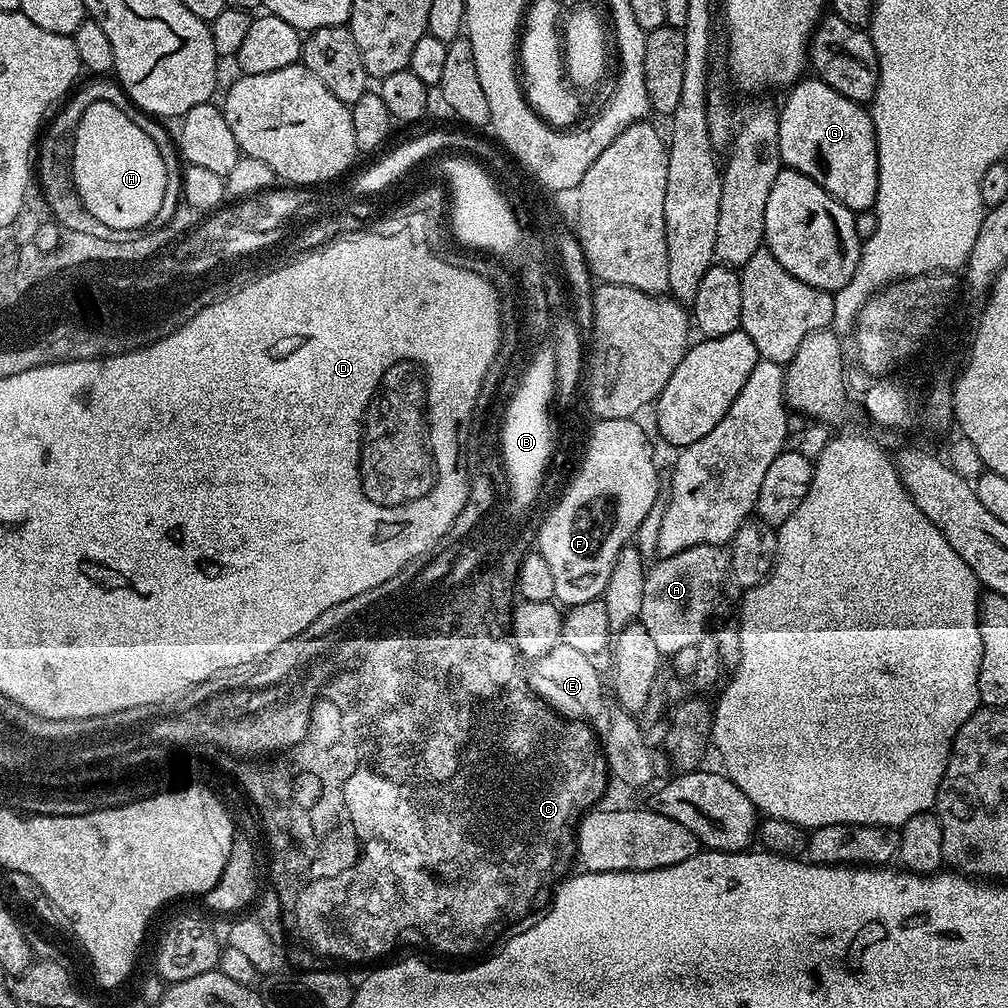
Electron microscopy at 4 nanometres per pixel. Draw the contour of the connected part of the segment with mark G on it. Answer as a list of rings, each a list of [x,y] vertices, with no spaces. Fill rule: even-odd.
[[[801,78],[787,89],[784,109],[779,109],[780,158],[785,168],[793,168],[806,178],[818,182],[838,202],[842,202],[854,213],[875,209],[878,194],[878,150],[876,149],[876,131],[872,125],[871,111],[863,103],[838,94],[827,82],[819,78]]]

